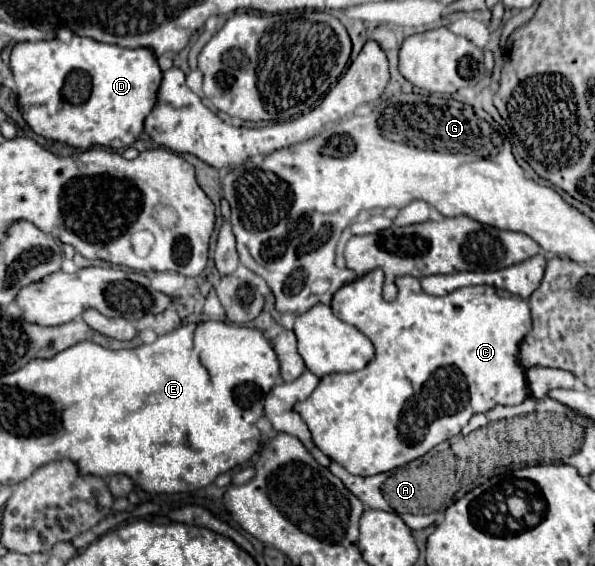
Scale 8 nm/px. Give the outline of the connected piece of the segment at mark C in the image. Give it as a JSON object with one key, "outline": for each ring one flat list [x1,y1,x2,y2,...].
{"outline":[[377,268,369,274,365,274,363,278,355,280,355,282,349,282,345,284,335,296,333,296,333,302,331,302,331,308,333,308,333,314,347,322,347,324,353,324,355,328,359,328,367,338,371,338,373,346,375,346,375,358,359,372,347,372,347,374,331,374,331,376,323,376,317,384,317,388,313,390,313,394,295,404,295,412,303,418,303,422,307,424,309,432,311,432,311,440,313,444,325,454,329,456,331,460,339,462,343,468,347,468,347,472,351,474,357,474,357,476,375,476,375,474,381,474,381,472,389,472,393,468,401,468,405,464,409,464,411,460,415,458,421,458,423,454,427,454,433,446,457,436,461,432,461,428,469,422,469,418,473,414,479,414,479,412,487,412,491,408,495,408,497,404,505,404,505,406,517,406,521,402,525,402,529,398,529,386,527,386,527,380,525,380,525,368,519,364,517,360,517,352,519,352,519,344,523,342,523,338,531,332,531,314,529,314,529,304,517,296,511,296,511,298,503,298,497,294,495,288,491,286,467,286,467,288,459,288,447,296,431,296,431,294,425,294,421,290,421,284,415,276,399,276,395,280,395,286,399,290,395,302,385,302,381,298,381,284,383,284,383,272]]}

